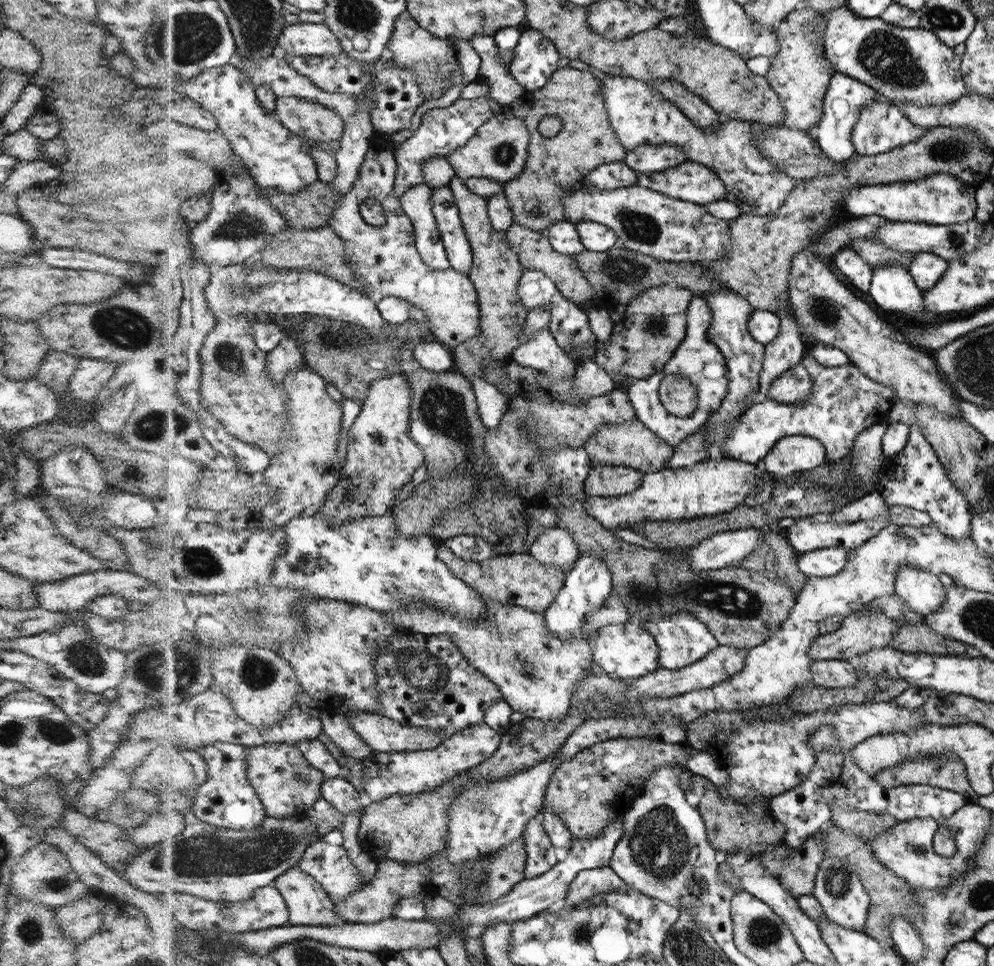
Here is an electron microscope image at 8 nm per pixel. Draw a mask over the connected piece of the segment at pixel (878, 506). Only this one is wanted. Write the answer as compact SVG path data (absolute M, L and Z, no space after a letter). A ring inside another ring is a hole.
M880 492L868 493L858 500L848 502L841 509L823 515L824 518L836 520L836 523L854 523L888 517L889 506Z

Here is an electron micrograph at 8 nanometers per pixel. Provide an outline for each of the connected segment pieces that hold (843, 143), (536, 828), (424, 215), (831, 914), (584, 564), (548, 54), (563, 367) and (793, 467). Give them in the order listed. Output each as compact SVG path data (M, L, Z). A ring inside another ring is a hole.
M835 74L831 78L830 89L823 100L823 119L819 125L813 126L807 133L815 139L822 152L829 159L832 159L834 162L848 162L856 154L851 136L856 121L860 117L860 111L862 111L862 107L872 105L872 103L878 100L881 100L881 97L870 86L849 78L844 74Z
M531 818L522 834L526 842L527 864L525 878L539 877L558 864L555 845L544 830L542 818Z
M425 183L414 186L401 197L401 201L414 223L415 245L420 258L432 270L446 270L451 261L432 210L432 190Z
M825 854L816 873L813 895L819 899L823 910L832 922L852 930L866 932L868 912L871 906L870 893L863 885L859 875L846 868L840 860L826 858Z
M588 553L579 554L575 566L568 574L565 574L564 588L556 596L555 602L542 612L546 617L547 626L550 627L551 634L554 634L555 638L563 639L568 643L574 638L582 640L589 637L583 630L587 624L587 617L602 608L614 590L615 576L611 574L610 569L608 563L604 563L604 559L600 559L599 556Z
M528 27L524 28L521 33L518 45L513 49L515 62L510 66L510 74L525 91L542 90L550 83L554 72L558 70L561 55L552 40L540 34L539 30Z
M549 328L534 333L526 343L518 345L511 352L511 358L519 365L541 370L556 380L566 380L573 376L577 365L558 346Z
M794 435L784 437L763 458L765 470L782 479L800 471L815 469L827 460L826 447L817 438Z

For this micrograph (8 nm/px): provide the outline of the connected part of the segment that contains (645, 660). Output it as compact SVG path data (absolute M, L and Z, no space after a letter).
M612 623L599 628L594 635L594 664L614 678L632 681L659 669L659 645L642 624Z

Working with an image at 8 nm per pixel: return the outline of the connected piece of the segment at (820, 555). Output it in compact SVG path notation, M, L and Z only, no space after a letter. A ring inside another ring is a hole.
M843 547L817 549L797 557L800 572L808 578L826 578L841 573L848 563L848 552Z

